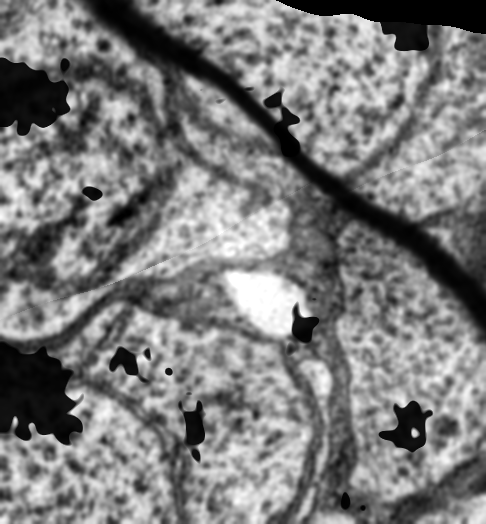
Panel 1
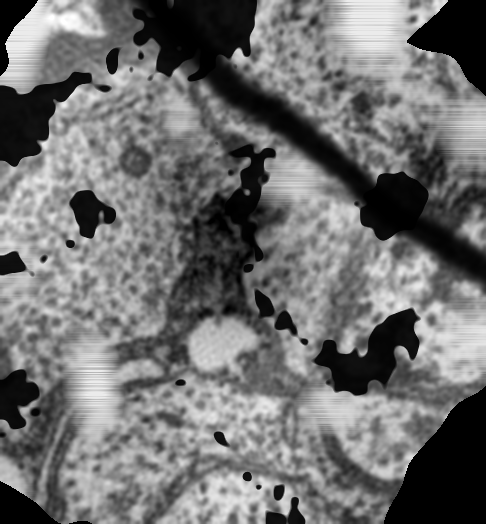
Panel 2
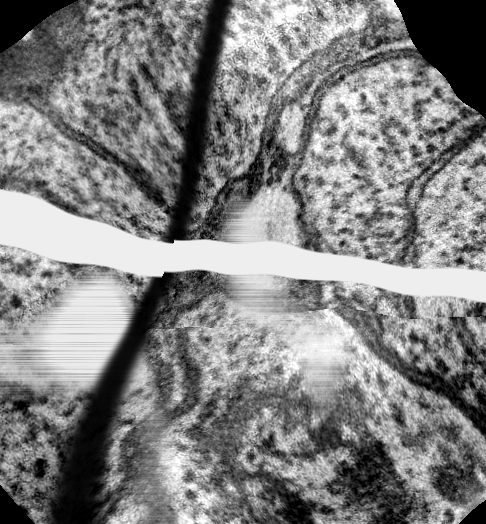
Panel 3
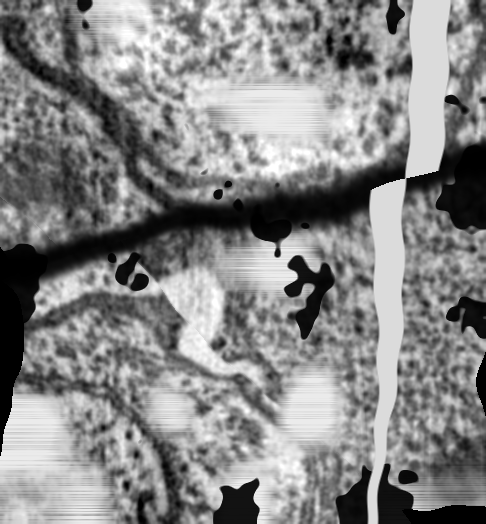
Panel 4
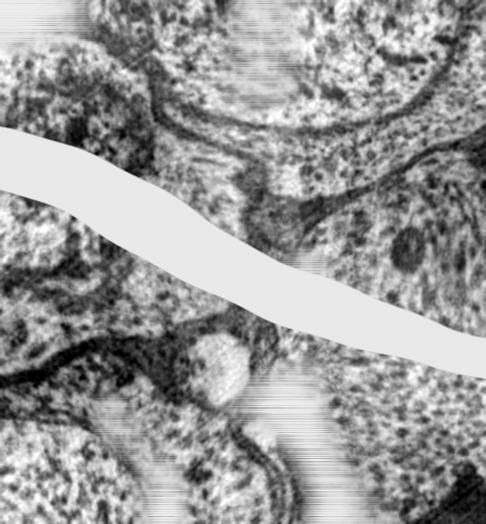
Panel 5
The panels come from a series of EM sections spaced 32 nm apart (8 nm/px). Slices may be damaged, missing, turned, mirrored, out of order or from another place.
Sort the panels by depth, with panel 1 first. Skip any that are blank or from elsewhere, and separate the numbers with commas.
1, 2, 5, 3, 4

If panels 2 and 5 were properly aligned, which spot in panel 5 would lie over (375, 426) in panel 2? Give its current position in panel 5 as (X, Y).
(21, 337)

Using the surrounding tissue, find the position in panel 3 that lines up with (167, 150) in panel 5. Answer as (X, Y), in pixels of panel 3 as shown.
(218, 368)

